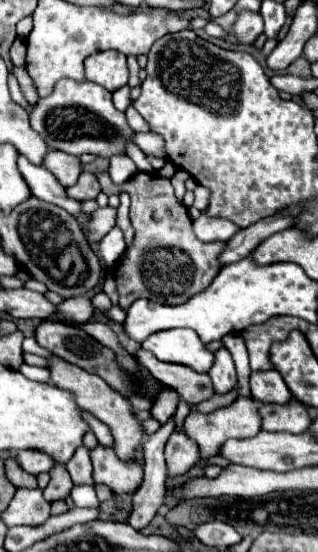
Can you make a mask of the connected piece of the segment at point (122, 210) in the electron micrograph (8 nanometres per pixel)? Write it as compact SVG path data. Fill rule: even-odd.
M121 193L119 195L119 199L120 205L117 208L116 225L122 229L126 246L130 247L130 245L132 245L135 233L129 219L129 206L131 201L127 193Z

